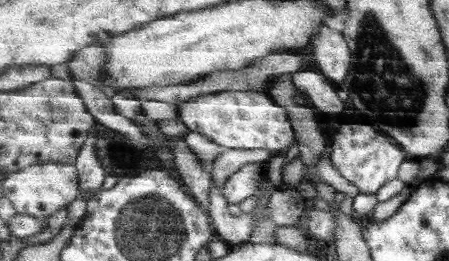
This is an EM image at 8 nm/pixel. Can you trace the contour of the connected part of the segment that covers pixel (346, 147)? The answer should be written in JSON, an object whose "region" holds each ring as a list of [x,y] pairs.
{"region":[[[364,121],[341,125],[332,139],[332,161],[348,181],[360,188],[361,193],[377,195],[382,187],[398,179],[402,163],[411,157],[402,146],[382,135],[370,122],[362,123]]]}

